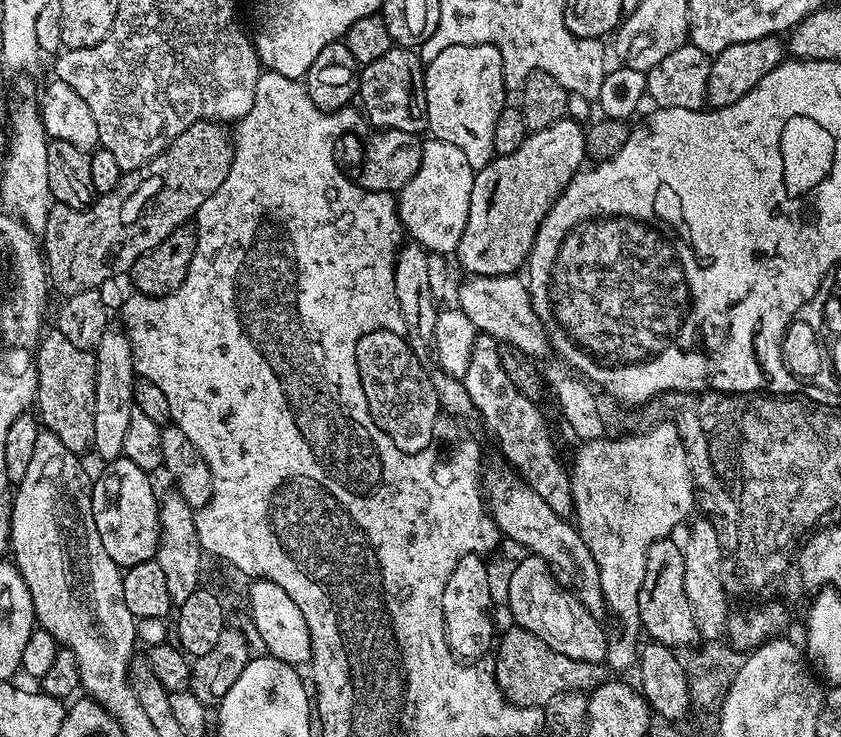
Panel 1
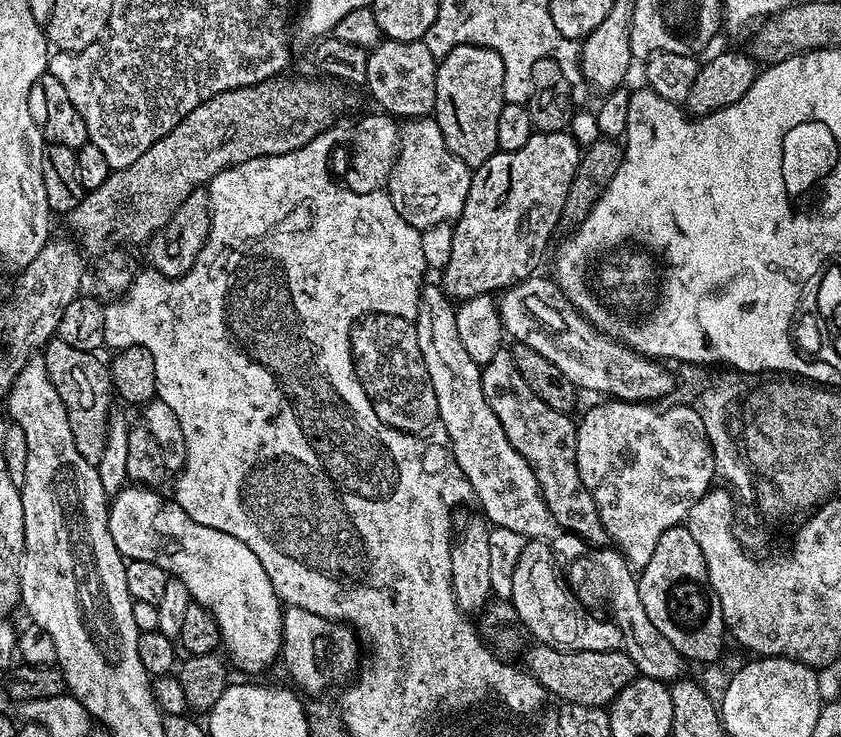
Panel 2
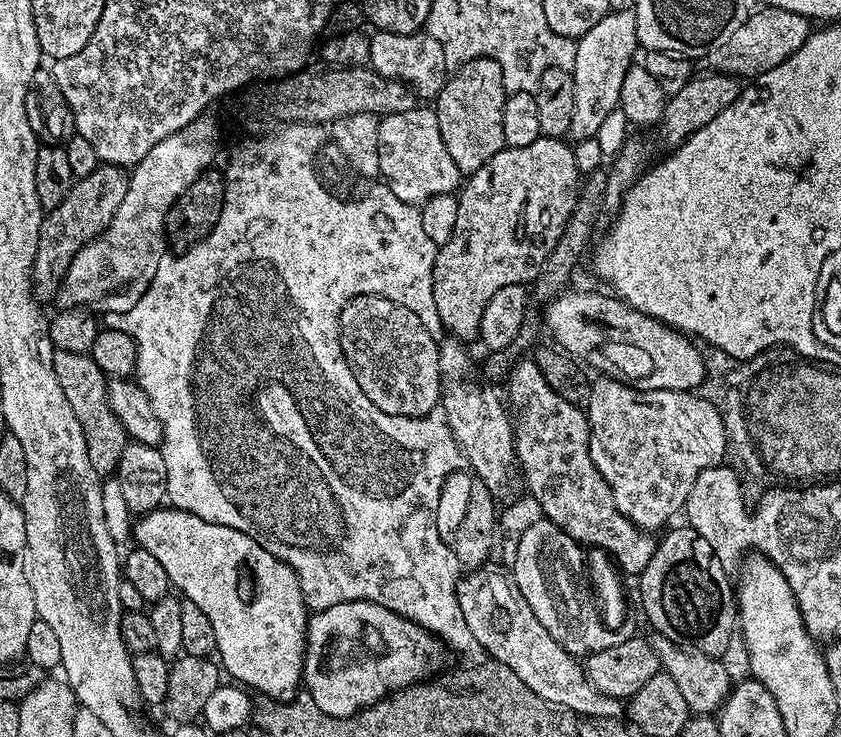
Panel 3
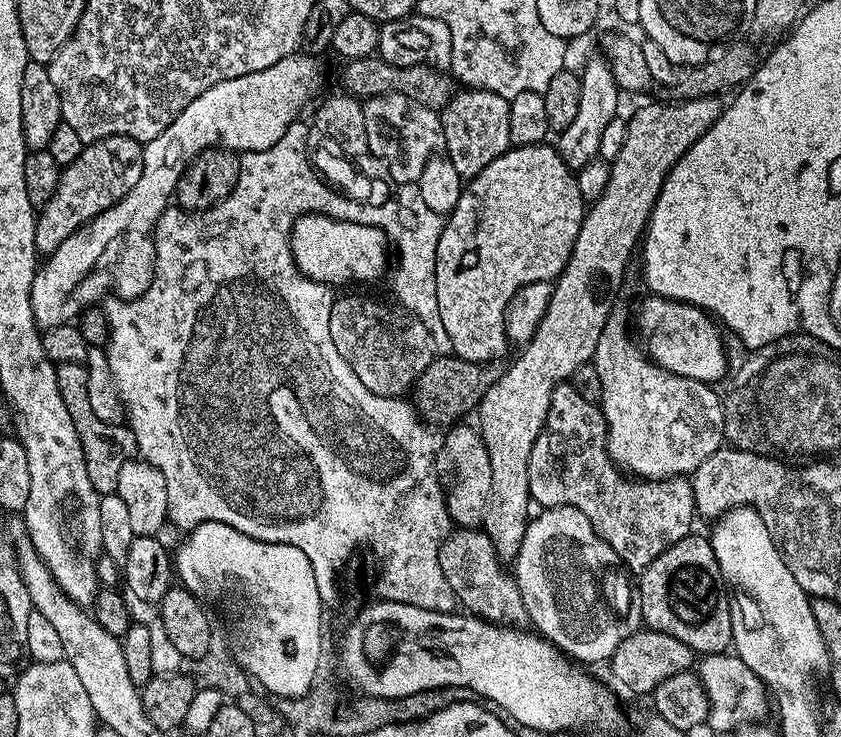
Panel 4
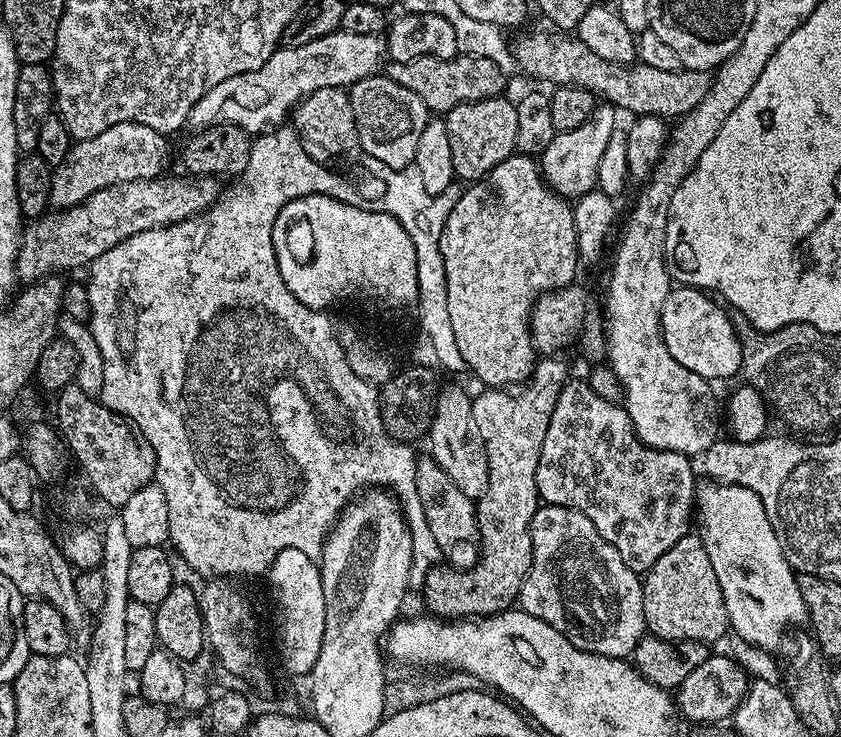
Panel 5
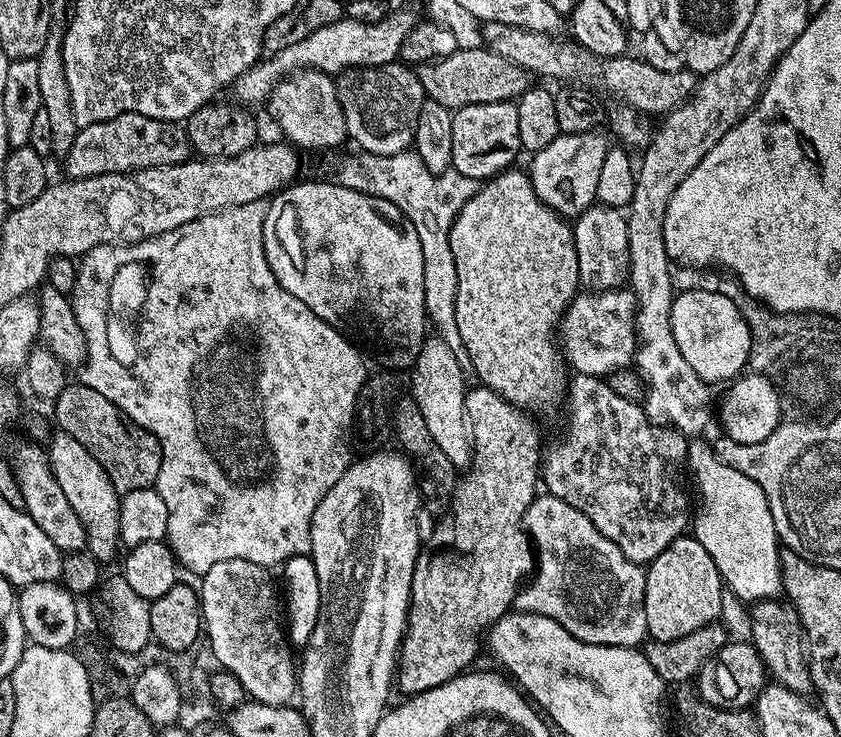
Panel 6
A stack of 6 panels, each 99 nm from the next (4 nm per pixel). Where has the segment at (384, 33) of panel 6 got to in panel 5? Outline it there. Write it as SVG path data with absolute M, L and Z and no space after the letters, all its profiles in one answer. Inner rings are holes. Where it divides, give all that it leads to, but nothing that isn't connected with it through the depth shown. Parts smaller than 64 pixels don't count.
M331 32L306 46L281 46L258 70L218 82L190 110L188 124L193 129L211 124L237 124L250 134L260 134L269 126L280 126L289 119L296 105L314 90L351 89L362 78L375 76L386 64L386 40L383 35ZM381 67L381 68L380 68ZM268 124L268 125L267 125Z

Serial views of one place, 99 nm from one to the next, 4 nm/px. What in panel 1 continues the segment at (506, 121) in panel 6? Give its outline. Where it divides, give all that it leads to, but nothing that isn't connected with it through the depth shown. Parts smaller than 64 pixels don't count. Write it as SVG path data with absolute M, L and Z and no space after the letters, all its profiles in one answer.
M458 44L446 46L438 58L427 61L424 70L424 89L426 90L427 131L435 139L450 142L466 154L473 170L484 168L496 156L494 150L494 126L498 123L498 114L506 106L504 87L504 59L493 44Z

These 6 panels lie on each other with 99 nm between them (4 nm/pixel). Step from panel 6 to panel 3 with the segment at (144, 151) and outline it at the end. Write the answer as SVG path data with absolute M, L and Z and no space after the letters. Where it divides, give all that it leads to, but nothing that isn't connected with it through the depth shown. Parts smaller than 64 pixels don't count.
M101 163L94 174L86 174L86 178L76 180L70 194L66 194L58 206L45 211L32 267L32 291L37 300L47 302L51 296L53 299L59 293L74 254L78 254L83 244L96 239L112 221L122 198L126 198L127 189L128 176L125 169L115 164Z

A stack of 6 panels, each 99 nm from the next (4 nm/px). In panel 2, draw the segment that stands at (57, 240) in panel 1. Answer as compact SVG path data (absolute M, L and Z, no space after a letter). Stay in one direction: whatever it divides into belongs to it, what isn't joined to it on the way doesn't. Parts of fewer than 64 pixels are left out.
M273 78L273 79L270 79L270 80L263 80L263 81L262 81L262 83L260 83L260 84L255 84L255 85L254 85L254 86L246 86L246 87L245 87L245 88L235 88L235 89L234 89L234 90L226 90L226 91L225 91L225 92L223 92L223 93L222 93L222 94L218 94L218 95L217 95L217 96L212 96L212 97L210 97L210 98L209 98L209 99L208 99L208 100L207 100L207 101L206 101L206 102L202 102L202 103L201 103L201 104L200 104L200 105L199 105L199 106L197 106L197 108L195 108L195 109L194 109L194 110L190 110L190 114L186 114L186 118L182 118L182 122L178 122L178 126L174 126L174 130L170 130L170 131L169 131L169 132L168 132L168 133L166 133L166 135L164 135L164 136L163 136L163 137L162 137L162 138L158 138L158 142L154 142L154 146L150 146L150 150L146 150L146 154L142 154L142 158L138 158L138 162L134 162L134 163L133 163L133 164L131 164L131 165L130 165L130 166L126 166L126 167L125 167L125 168L118 168L118 169L115 169L115 170L114 170L114 171L112 171L112 173L110 173L110 175L108 175L108 177L107 177L107 178L106 178L106 182L102 182L102 186L98 186L98 190L94 190L94 191L93 191L93 192L89 192L89 193L87 193L87 195L85 195L85 197L84 197L84 201L83 201L83 202L81 202L81 204L79 204L79 206L77 206L77 207L76 207L76 208L75 208L75 210L73 210L73 211L72 211L72 212L70 212L70 213L67 213L67 216L66 216L66 220L68 220L68 224L69 224L69 226L70 226L70 227L72 227L72 228L73 228L73 230L74 230L74 231L76 231L76 233L74 233L74 236L75 236L75 239L76 239L76 240L77 240L77 241L78 241L78 244L79 244L79 247L80 247L80 248L81 248L81 249L83 249L83 251L84 251L84 252L85 252L85 253L87 253L87 255L88 255L88 256L89 256L89 257L91 257L91 256L90 256L90 255L92 255L92 256L100 256L100 255L102 255L102 254L103 254L103 252L108 252L108 251L109 251L109 252L108 252L108 253L111 253L111 252L112 252L112 251L113 251L113 250L116 250L116 249L112 249L112 250L111 250L111 248L116 248L116 247L118 247L118 246L119 246L119 244L140 244L140 243L141 243L141 244L140 244L140 245L143 245L143 244L144 244L144 243L145 243L145 242L147 242L147 241L149 241L149 240L151 240L151 239L152 239L152 237L153 237L153 235L154 235L154 234L155 234L155 233L157 233L157 232L159 232L159 231L160 231L160 228L161 228L161 227L162 227L162 226L166 226L166 222L170 222L170 218L171 218L171 217L172 217L172 212L173 212L173 211L174 211L174 210L178 210L178 206L182 206L182 202L186 202L186 198L187 198L187 197L188 197L188 196L189 196L189 195L190 195L190 194L191 194L191 192L194 192L194 191L197 191L197 190L200 190L200 189L203 189L203 188L204 188L204 187L205 187L205 186L208 186L208 185L204 185L204 184L208 184L208 183L210 183L210 182L211 182L211 180L212 180L212 179L214 179L214 178L215 178L215 176L216 176L216 179L217 179L217 177L219 177L219 176L220 176L220 175L221 175L221 174L223 174L223 172L224 172L224 171L225 171L225 170L226 170L226 169L227 169L227 168L233 168L233 166L234 166L234 165L236 165L236 164L241 164L241 163L242 163L242 162L246 162L246 161L247 161L247 160L253 160L253 159L254 159L254 158L258 158L258 157L259 157L259 156L274 156L274 155L277 155L277 154L283 154L283 153L285 153L285 152L293 152L293 151L294 151L294 150L298 150L298 149L299 149L299 148L301 148L301 146L302 146L302 145L304 145L304 144L305 144L305 143L306 143L306 142L310 142L310 141L311 141L311 140L312 140L312 139L313 139L313 138L315 138L315 137L316 137L316 136L319 136L319 135L320 135L320 133L322 133L322 132L327 132L327 131L329 131L329 129L331 129L331 128L332 128L332 127L333 127L333 125L332 125L332 123L334 123L334 122L335 122L335 120L336 120L336 115L338 115L338 114L339 114L339 112L340 112L340 111L342 111L342 110L343 110L343 108L344 108L344 96L343 96L343 94L342 94L342 93L340 93L340 92L339 92L339 90L338 90L338 89L336 89L336 88L331 88L331 86L332 86L332 87L336 87L336 86L333 86L333 85L332 85L332 84L331 84L331 83L328 83L328 82L325 82L325 81L324 81L324 80L323 80L323 79L320 79L320 80L321 80L321 81L320 81L320 80L284 80L284 79L285 79L285 78Z

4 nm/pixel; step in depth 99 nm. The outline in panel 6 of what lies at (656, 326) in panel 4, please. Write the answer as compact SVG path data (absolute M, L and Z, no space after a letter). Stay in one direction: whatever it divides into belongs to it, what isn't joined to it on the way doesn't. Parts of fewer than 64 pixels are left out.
M712 290L677 293L671 308L671 330L678 350L700 380L709 384L735 379L747 367L752 348L752 332L739 308L719 290Z

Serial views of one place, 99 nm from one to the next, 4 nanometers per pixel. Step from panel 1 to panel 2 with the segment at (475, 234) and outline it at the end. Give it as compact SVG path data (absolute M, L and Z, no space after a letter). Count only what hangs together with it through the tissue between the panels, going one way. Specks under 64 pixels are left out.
M533 131L530 142L526 142L522 150L497 150L481 168L473 171L466 206L462 206L462 214L454 222L450 262L442 271L442 287L453 301L463 302L476 296L499 293L535 273L532 271L539 266L552 240L556 223L561 223L567 191L570 190L581 153L580 145L567 131Z

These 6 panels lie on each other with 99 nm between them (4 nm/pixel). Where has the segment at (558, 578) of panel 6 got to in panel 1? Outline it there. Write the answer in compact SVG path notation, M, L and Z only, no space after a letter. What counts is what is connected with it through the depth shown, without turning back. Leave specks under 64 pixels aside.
M529 554L524 562L519 563L518 570L511 575L506 608L508 612L512 611L516 619L513 621L519 627L530 630L530 634L542 638L546 646L558 650L558 654L566 654L566 658L599 664L608 655L610 636L604 633L604 624L593 617L579 598L552 575L541 557Z

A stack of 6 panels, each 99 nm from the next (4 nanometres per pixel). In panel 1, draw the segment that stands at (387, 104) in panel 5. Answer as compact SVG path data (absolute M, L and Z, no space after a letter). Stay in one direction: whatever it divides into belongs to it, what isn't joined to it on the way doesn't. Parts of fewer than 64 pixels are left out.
M435 138L423 141L422 162L418 162L418 170L410 182L398 193L398 215L405 233L408 232L413 241L429 254L455 253L458 242L462 238L462 230L466 230L466 218L470 214L470 190L474 186L476 172L466 162L466 154L458 150L458 146L450 146L450 142L442 142Z

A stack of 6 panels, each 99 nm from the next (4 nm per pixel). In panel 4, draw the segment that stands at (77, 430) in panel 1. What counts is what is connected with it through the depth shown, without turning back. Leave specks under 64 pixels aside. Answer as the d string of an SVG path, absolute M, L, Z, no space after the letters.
M58 364L56 377L62 402L66 402L66 410L70 410L70 418L74 418L74 430L78 430L78 438L82 442L82 454L86 458L86 474L90 474L90 482L94 490L99 492L101 497L115 493L118 474L122 474L122 466L126 466L137 455L135 434L132 433L131 427L102 422L102 418L94 415L86 391L88 370L84 364Z

